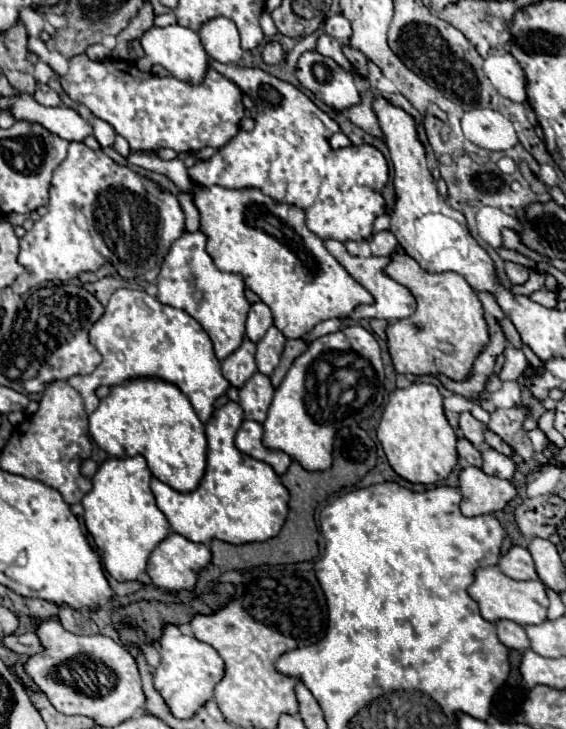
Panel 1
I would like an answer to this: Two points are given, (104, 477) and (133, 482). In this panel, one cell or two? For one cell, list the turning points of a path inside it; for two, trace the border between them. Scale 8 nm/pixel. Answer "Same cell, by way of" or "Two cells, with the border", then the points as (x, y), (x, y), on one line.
Same cell, by way of (107, 472)

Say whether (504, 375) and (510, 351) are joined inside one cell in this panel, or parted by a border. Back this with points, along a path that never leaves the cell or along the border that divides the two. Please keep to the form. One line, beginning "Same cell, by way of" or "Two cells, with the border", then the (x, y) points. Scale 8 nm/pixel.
Same cell, by way of (513, 363)

